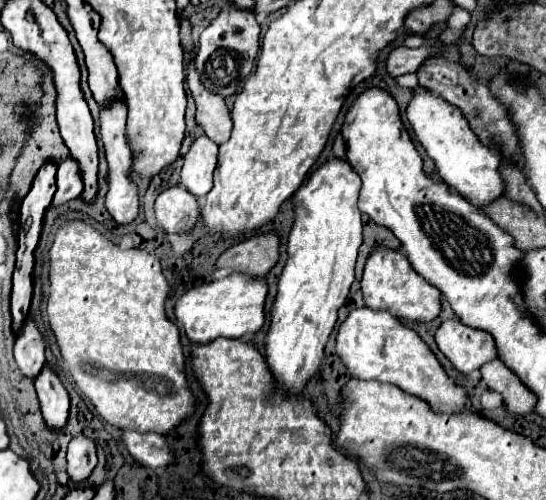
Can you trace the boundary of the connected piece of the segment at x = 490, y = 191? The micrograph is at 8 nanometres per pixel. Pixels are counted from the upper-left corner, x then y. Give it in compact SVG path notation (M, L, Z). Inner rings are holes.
M412 90L412 98L406 108L406 118L414 130L416 140L434 160L438 174L450 188L454 188L460 196L464 196L470 204L476 206L488 204L502 196L504 182L498 172L500 156L478 140L460 108L448 104L444 98L432 94L430 90Z

